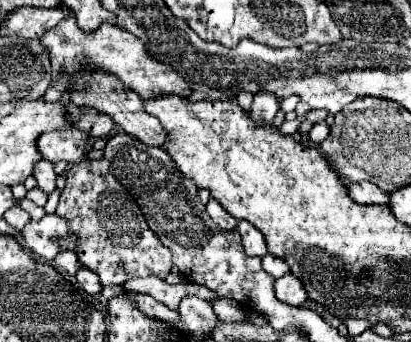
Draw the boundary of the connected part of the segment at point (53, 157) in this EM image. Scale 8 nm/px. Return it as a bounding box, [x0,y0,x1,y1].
[37,129,91,163]

